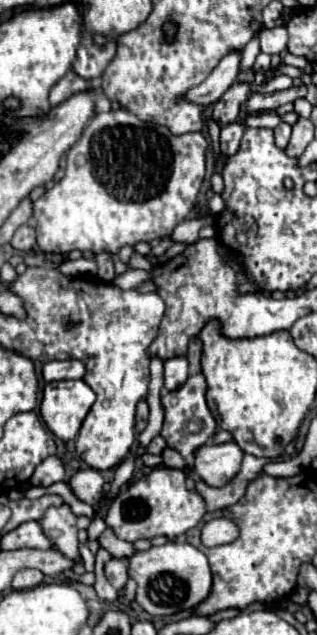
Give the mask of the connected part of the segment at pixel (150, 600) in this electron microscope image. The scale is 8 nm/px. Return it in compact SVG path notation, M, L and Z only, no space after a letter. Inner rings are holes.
M167 542L163 546L151 546L145 552L137 552L129 558L131 576L137 582L135 602L151 616L171 616L181 610L199 606L211 594L211 570L205 554L187 542Z

